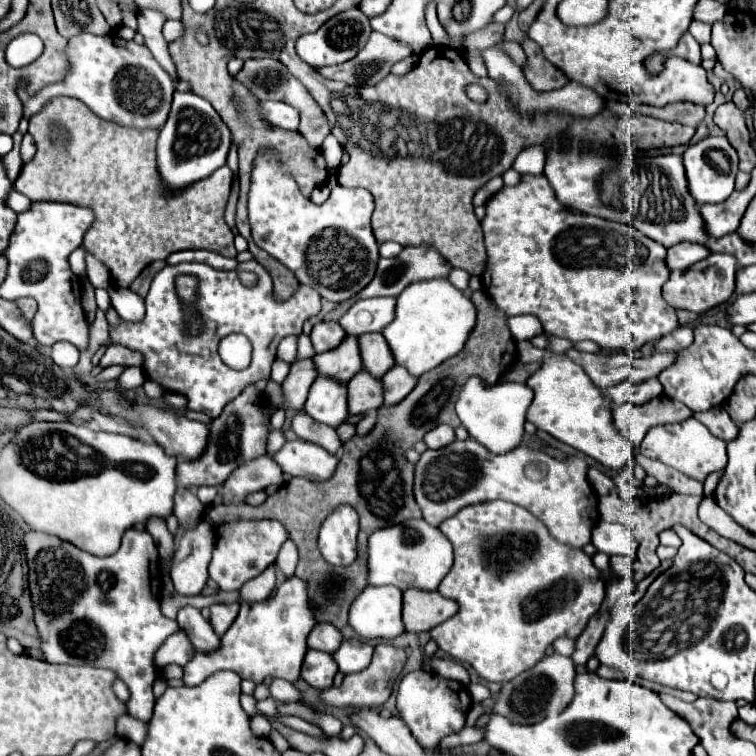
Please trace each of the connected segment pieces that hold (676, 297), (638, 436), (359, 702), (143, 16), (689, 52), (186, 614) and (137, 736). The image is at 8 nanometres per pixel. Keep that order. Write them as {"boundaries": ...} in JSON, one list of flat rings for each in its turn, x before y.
{"boundaries":[[[710,252,708,258,696,262,688,270,682,272,672,272,668,282,662,286,662,298,676,310,688,310,702,314,722,302,726,302,732,292,734,292,734,276,736,276,736,258,732,254,720,254,720,252]],[[658,396,642,406,624,404,612,412,616,430,632,442,634,452,638,452,644,434,652,426,684,422,690,416,692,416,692,410,688,410,688,406,680,402,672,402,670,398,664,398,664,396]],[[378,644,374,648,374,656,372,662,366,670,356,672,356,674,348,674,342,682,340,688,328,688,320,694,320,702,324,706,334,706,334,708,352,708,352,710,362,710,362,708,380,708,392,692,392,684,396,680,396,676,400,674,400,670,404,668,406,662,406,654,400,648,394,648,390,644]],[[140,10,138,12,138,32,144,36,144,44,150,48,150,52,160,62,160,66,164,70,168,70,170,78,176,84,178,82,176,66,168,54,168,42,162,36,162,24,164,22,166,22,166,18,158,10]],[[686,32,686,34,684,34,684,38,680,40,680,46,674,50,674,54,680,54,682,58,692,60,694,64,700,64,700,62,702,62,700,44,692,38,692,34,690,34,690,32]],[[182,608,178,612,178,618,176,618,178,626,186,632,186,636,190,638,190,642,194,644,196,650,202,650,202,652,208,652,208,650,214,650,216,646,220,646,220,638,216,636,216,632,212,630,210,622,206,618,202,618,200,610,196,608]],[[122,714,116,718,116,733,126,740,132,740,136,744,142,744,146,738,146,724,132,720,128,714]]]}

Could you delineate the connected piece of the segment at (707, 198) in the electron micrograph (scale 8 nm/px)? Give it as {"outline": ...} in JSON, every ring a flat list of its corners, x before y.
{"outline":[[708,136,698,144,688,146,682,154,684,170,688,180,688,192,696,200,696,204,716,204,724,202,734,192,734,178,738,172,738,156,734,148,728,144,726,136]]}

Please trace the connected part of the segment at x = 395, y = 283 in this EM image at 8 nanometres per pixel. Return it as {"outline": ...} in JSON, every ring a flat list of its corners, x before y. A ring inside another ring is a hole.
{"outline":[[408,246,396,258,390,258,390,260,380,258,378,260,378,268,376,268,376,274,374,274,372,282,356,294,356,300,374,298,374,296,398,296,412,282,432,280,432,278,446,278,448,270,450,270,450,264,438,254,438,250,434,250,430,246,418,246,418,248]]}

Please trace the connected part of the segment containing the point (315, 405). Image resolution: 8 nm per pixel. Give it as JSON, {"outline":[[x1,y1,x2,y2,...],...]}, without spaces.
{"outline":[[316,378,310,386,308,400,304,404,304,414,308,414,312,420,320,424,338,428,348,418,344,386,332,382,332,378]]}

